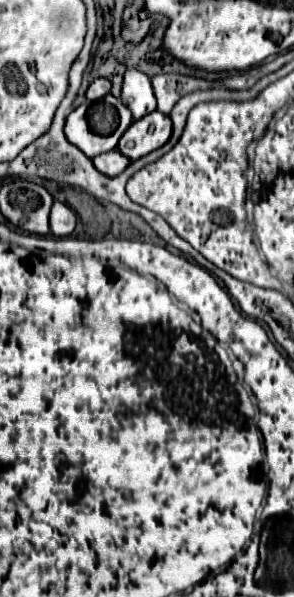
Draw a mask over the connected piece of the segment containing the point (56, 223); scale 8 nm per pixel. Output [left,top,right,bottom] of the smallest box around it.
[50,202,76,236]

